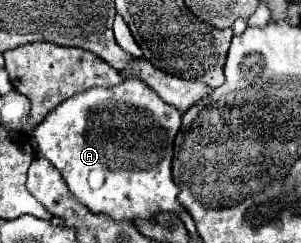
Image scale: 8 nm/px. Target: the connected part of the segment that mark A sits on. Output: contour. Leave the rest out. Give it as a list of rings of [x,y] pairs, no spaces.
[[[123,81],[121,85],[115,85],[115,87],[109,87],[109,89],[103,89],[103,87],[95,87],[95,89],[89,89],[89,91],[83,91],[79,95],[73,95],[71,99],[67,99],[65,103],[57,105],[45,119],[43,123],[31,133],[31,145],[35,147],[37,155],[39,157],[45,157],[51,161],[51,165],[63,175],[69,191],[89,209],[89,211],[95,211],[95,213],[101,213],[113,221],[129,221],[129,223],[135,223],[137,219],[141,221],[147,221],[147,219],[153,219],[155,215],[159,213],[181,213],[185,211],[185,207],[179,203],[177,195],[179,195],[179,187],[173,183],[173,175],[171,175],[171,161],[173,161],[173,141],[175,141],[175,135],[181,127],[181,113],[171,107],[169,103],[165,103],[151,87],[147,87],[143,81]]]

